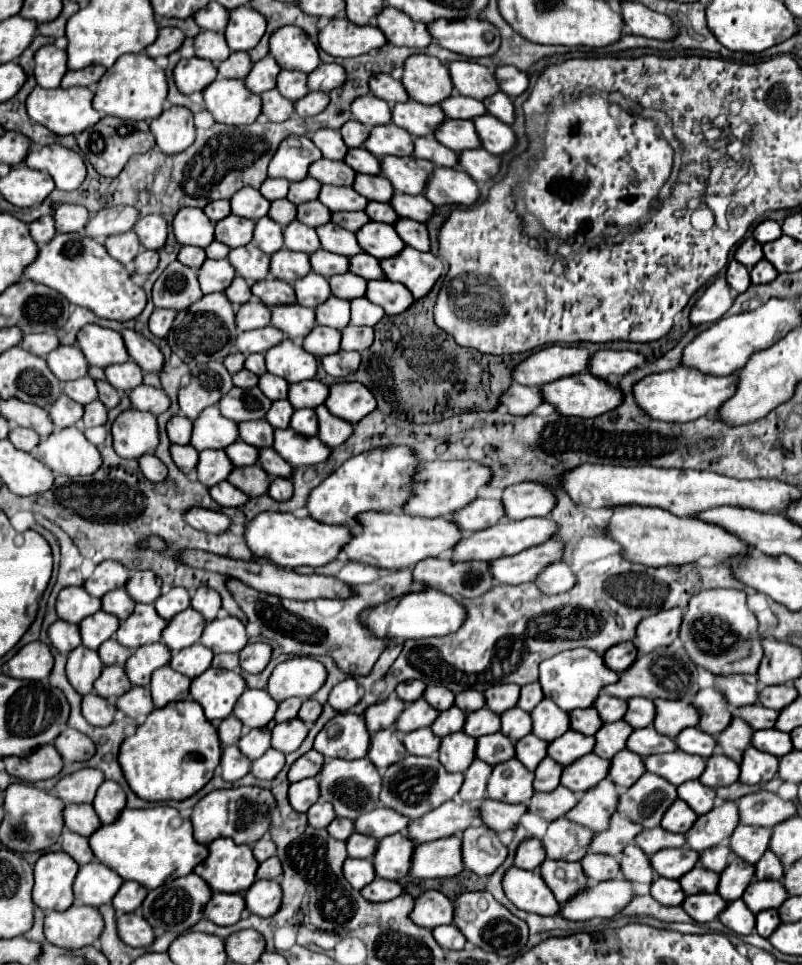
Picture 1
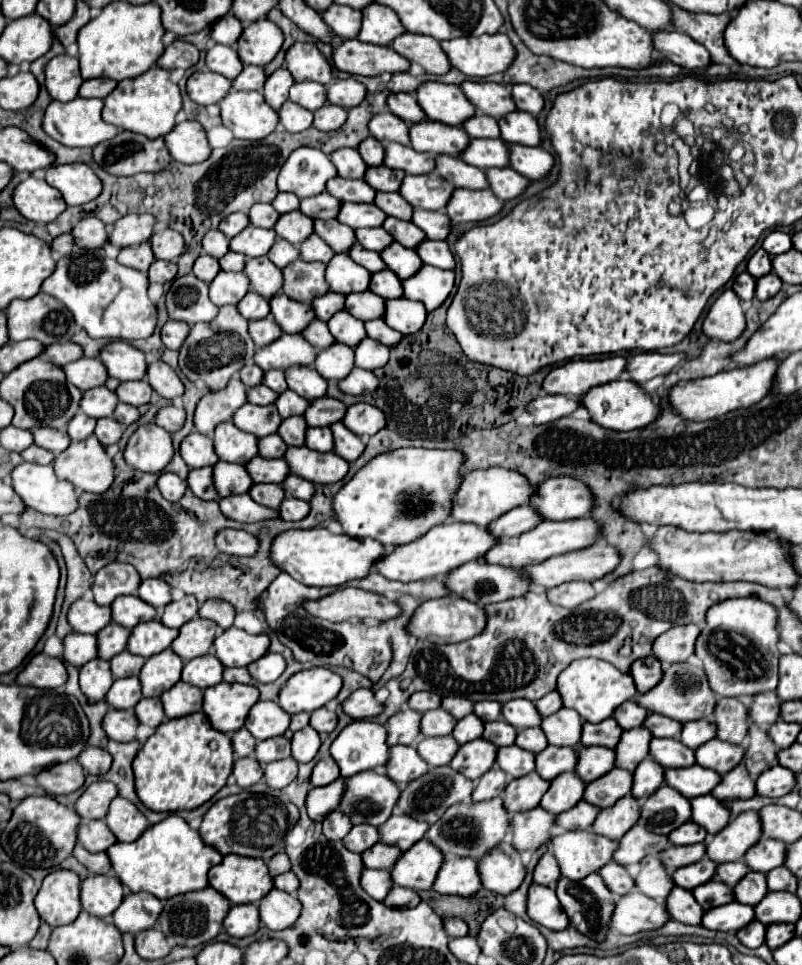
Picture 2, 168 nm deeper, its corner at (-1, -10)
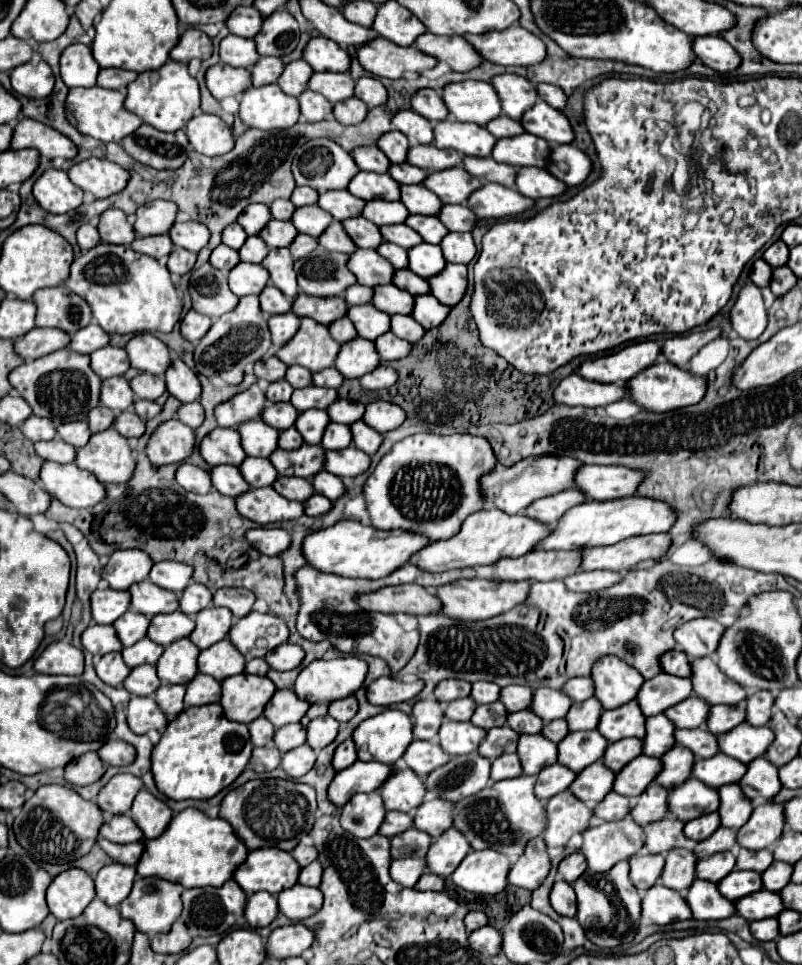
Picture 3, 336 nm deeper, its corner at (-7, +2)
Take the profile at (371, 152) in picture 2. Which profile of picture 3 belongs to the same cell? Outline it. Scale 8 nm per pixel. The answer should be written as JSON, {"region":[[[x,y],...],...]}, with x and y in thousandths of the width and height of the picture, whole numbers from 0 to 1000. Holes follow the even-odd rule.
{"region":[[[489,135],[471,145],[471,153],[479,155],[479,160],[486,164],[489,170],[504,170],[511,153],[511,145],[501,137]]]}

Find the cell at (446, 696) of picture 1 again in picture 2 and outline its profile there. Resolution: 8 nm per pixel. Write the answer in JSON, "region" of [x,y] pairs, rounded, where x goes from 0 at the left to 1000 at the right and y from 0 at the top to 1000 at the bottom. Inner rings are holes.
{"region":[[[551,723],[551,732],[556,738],[561,738],[569,746],[584,742],[589,738],[589,727],[581,723]]]}

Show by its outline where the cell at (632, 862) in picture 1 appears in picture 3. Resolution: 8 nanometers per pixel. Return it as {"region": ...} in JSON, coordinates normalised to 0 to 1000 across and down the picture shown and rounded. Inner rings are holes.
{"region":[[[845,879],[830,885],[830,897],[825,904],[825,914],[828,918],[853,926],[855,920],[863,918],[868,912],[868,893],[870,887],[863,881]]]}

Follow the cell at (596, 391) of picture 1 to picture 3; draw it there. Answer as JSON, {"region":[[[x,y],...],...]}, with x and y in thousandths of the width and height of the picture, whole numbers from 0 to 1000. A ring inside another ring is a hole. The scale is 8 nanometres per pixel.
{"region":[[[820,375],[783,396],[786,412],[791,417],[805,421],[810,427],[833,427],[833,425],[860,421],[860,419],[870,419],[880,408],[880,400],[883,400],[883,394],[878,390],[868,390],[868,388],[850,383],[843,377],[833,377],[833,375]]]}

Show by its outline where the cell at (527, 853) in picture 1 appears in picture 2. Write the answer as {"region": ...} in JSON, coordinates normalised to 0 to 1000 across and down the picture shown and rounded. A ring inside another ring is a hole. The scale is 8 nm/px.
{"region":[[[681,883],[671,891],[671,895],[666,897],[663,910],[666,910],[668,916],[676,916],[676,918],[691,918],[693,916],[693,912],[698,910],[698,899],[696,899],[696,893],[691,891],[691,887],[686,883]]]}

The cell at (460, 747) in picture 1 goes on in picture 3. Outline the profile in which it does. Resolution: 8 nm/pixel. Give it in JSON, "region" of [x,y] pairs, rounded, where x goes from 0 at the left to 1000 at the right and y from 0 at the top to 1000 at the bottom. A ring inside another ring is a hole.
{"region":[[[623,752],[623,754],[611,754],[608,763],[603,765],[603,769],[599,771],[596,779],[611,788],[633,781],[633,779],[643,779],[643,771],[646,771],[648,761],[641,759],[633,752]]]}

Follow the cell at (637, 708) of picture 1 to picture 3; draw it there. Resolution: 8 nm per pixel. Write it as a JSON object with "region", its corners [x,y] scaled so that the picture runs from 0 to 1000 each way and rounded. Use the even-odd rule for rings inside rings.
{"region":[[[858,721],[853,727],[843,730],[843,734],[833,734],[828,740],[843,750],[843,754],[870,754],[880,750],[880,742],[885,738],[885,730],[878,730],[873,721]]]}

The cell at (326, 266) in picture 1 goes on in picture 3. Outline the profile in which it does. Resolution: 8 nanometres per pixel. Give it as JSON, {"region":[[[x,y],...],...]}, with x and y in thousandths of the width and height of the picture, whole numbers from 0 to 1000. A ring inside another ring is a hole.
{"region":[[[451,257],[436,263],[434,278],[444,284],[446,292],[454,296],[489,294],[489,286],[494,282],[494,278],[489,278],[489,274],[479,269],[469,259],[451,259]]]}

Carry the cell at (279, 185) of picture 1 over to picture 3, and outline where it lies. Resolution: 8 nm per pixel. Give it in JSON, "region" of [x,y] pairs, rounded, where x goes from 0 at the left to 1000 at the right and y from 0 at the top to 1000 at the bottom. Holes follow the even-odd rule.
{"region":[[[374,193],[367,197],[364,201],[364,209],[374,216],[374,213],[389,213],[394,211],[394,203],[399,203],[392,195],[384,195],[384,193]]]}

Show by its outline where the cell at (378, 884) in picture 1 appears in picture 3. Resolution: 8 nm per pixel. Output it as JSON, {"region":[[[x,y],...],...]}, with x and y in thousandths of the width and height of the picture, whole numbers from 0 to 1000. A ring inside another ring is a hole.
{"region":[[[531,904],[521,916],[519,916],[519,922],[554,922],[554,910],[551,908],[544,908],[539,904]]]}

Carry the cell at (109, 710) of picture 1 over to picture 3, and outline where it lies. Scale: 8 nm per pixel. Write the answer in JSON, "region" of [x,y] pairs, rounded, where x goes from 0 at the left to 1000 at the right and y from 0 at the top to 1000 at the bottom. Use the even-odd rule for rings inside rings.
{"region":[[[165,721],[160,730],[160,752],[167,761],[182,761],[185,756],[197,756],[202,759],[209,752],[209,746],[195,725],[190,721],[175,723]]]}

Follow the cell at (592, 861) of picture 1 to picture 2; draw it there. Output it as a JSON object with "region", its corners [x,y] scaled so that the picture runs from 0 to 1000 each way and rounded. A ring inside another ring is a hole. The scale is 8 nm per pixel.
{"region":[[[761,893],[761,895],[751,897],[746,906],[748,906],[751,912],[761,918],[761,924],[763,924],[768,931],[783,926],[783,924],[791,920],[788,908],[783,908],[781,902],[778,902],[778,897],[773,897],[773,895],[768,895],[768,893]]]}

